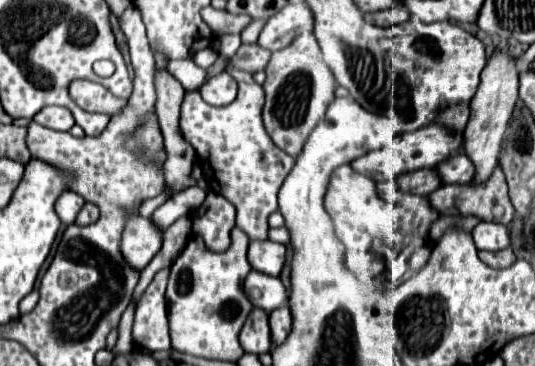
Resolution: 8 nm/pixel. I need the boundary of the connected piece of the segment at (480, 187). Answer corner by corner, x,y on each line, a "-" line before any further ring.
498,168
498,172
492,172
492,176
482,182
482,184
444,184
442,188
438,188
438,192
432,192
430,202
434,208
438,208
444,216
454,216
454,208
458,210
458,214
462,216
476,216
480,220
488,220
488,222
500,222
500,224
512,224
514,220
514,208
510,204
508,198
508,188
506,188
506,178
504,172

